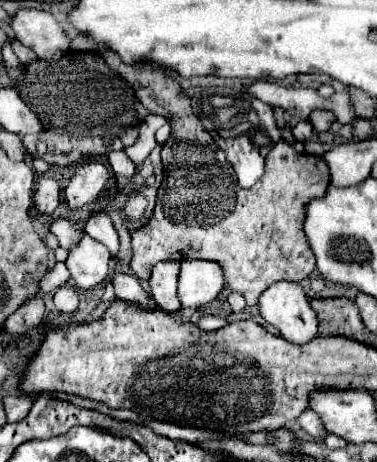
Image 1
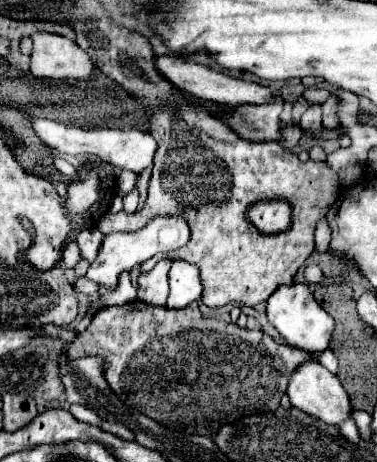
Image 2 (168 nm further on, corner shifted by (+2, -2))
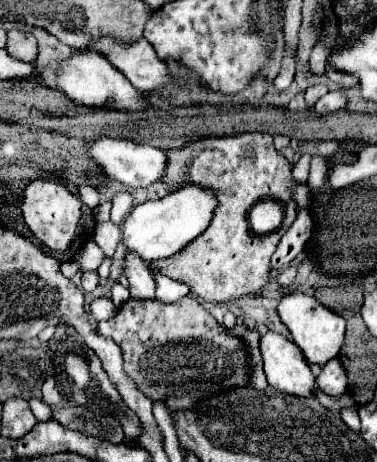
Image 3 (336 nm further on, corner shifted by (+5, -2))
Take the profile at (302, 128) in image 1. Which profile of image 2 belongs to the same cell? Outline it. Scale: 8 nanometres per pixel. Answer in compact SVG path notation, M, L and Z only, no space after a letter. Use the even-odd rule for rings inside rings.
M312 106L302 114L300 128L306 134L316 134L322 130L322 106Z

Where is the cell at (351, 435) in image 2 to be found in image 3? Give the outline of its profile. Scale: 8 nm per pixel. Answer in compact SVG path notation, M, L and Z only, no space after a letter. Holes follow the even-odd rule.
M343 408L341 420L343 420L353 432L359 432L359 414L357 414L355 408Z

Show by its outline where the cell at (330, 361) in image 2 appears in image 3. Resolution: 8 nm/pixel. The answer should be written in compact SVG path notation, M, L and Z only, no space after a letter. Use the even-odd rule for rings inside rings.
M331 358L327 364L323 364L321 374L317 376L317 384L321 392L329 396L347 394L347 374L337 358Z

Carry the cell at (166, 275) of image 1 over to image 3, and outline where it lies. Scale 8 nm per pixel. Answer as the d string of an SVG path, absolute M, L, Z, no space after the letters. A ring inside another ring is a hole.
M135 254L125 256L125 276L129 280L129 292L133 298L155 300L155 288L157 288L155 276L147 268L147 264Z

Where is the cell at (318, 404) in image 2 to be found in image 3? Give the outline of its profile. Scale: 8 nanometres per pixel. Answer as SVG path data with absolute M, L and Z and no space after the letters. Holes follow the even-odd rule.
M267 332L259 346L265 376L275 390L297 398L315 398L313 386L317 384L317 378L303 352L293 342L275 332Z

